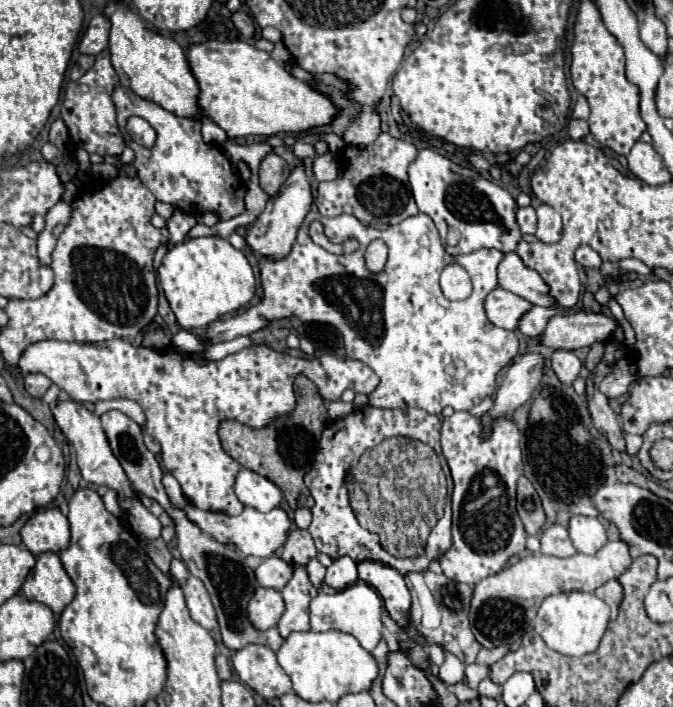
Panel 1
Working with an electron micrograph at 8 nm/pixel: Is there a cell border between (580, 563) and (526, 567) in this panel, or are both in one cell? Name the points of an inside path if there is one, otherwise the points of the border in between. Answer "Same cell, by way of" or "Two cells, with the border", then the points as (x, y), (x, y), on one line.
Same cell, by way of (563, 573)

